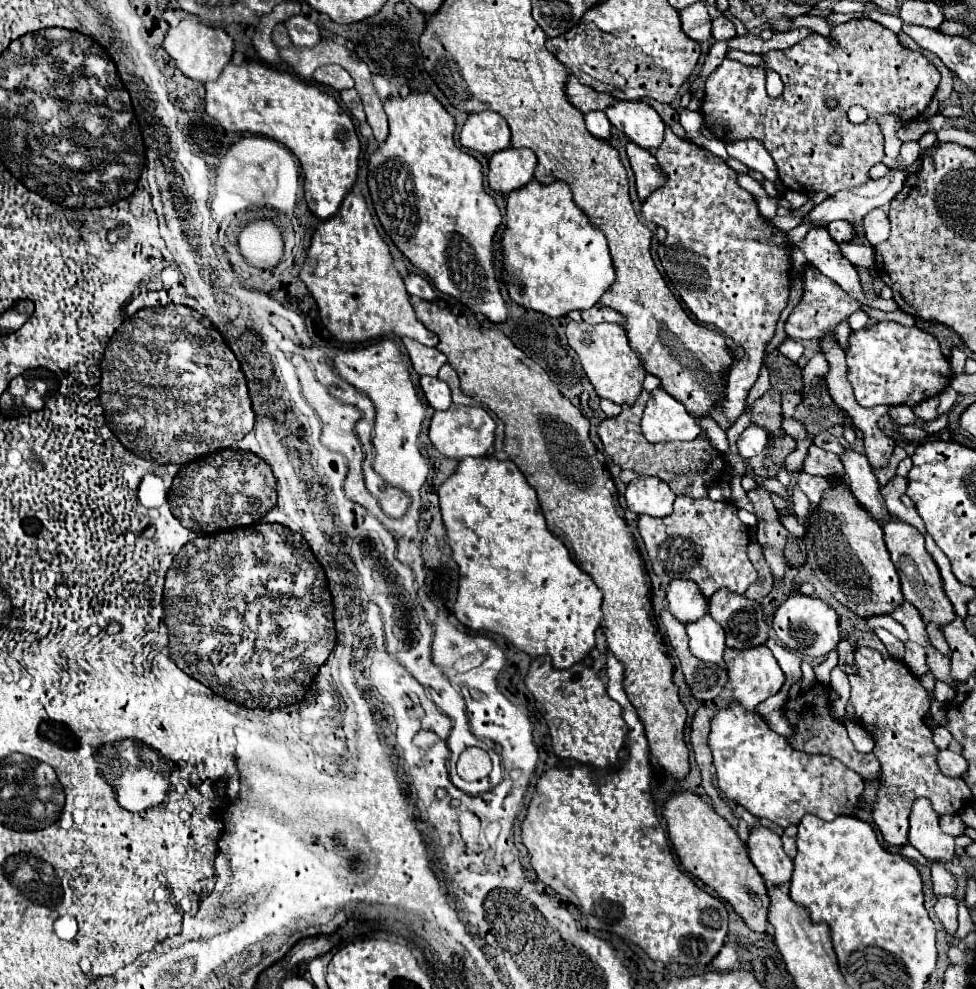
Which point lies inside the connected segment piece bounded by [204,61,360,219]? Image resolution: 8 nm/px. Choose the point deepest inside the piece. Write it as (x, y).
(255, 98)

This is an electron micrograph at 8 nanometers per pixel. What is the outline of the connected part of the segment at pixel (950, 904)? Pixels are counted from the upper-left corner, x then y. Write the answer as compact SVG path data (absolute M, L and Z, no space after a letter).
M938 897L936 901L936 917L940 919L940 923L944 925L944 929L948 931L948 939L954 937L958 921L956 921L956 897Z

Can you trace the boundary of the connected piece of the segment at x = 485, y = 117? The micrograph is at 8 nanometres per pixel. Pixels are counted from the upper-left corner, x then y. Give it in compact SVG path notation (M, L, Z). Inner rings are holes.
M474 113L468 115L460 131L460 145L490 157L492 153L510 147L510 129L498 113Z

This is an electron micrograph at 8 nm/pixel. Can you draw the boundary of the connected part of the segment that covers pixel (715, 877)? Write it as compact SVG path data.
M692 791L672 795L664 803L664 817L668 821L670 843L682 867L694 877L698 877L704 885L714 889L718 897L728 901L752 931L766 933L768 931L766 885L758 869L752 865L746 845L740 841L730 823L722 819L714 809L710 809L708 803Z

